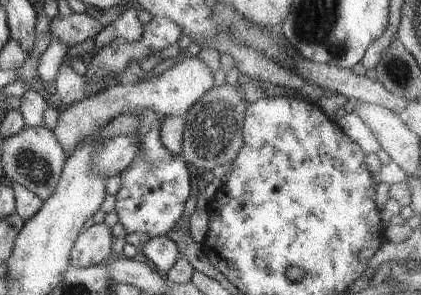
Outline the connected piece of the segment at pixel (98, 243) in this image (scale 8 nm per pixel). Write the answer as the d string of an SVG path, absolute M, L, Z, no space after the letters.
M104 222L82 228L70 252L70 266L88 267L101 264L112 254L112 229Z

